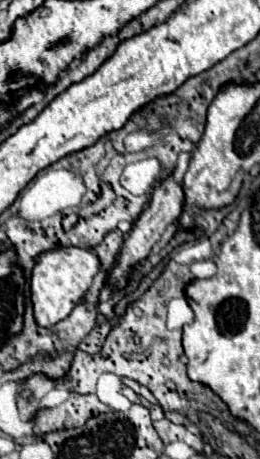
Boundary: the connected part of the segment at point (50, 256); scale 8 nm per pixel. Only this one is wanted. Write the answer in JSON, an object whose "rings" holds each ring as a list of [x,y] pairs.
{"rings":[[[69,246],[69,248],[59,248],[59,250],[41,254],[37,258],[37,264],[31,276],[31,300],[33,300],[33,312],[35,312],[37,324],[43,328],[49,328],[65,320],[71,314],[71,310],[83,300],[99,270],[101,270],[101,262],[97,254],[91,250]]]}

